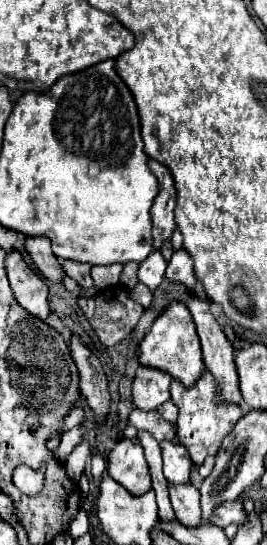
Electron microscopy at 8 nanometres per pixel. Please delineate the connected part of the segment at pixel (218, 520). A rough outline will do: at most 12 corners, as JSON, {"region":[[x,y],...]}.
{"region":[[240,500],[218,506],[210,520],[220,528],[244,526],[248,514]]}

